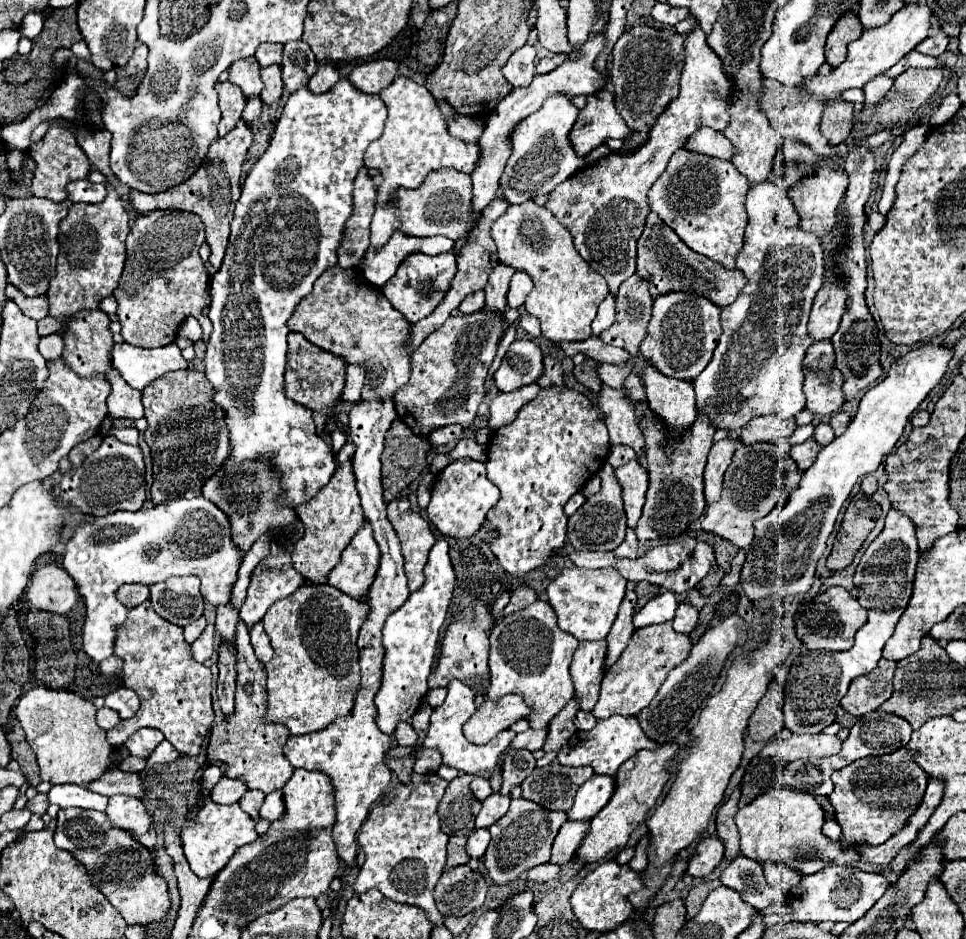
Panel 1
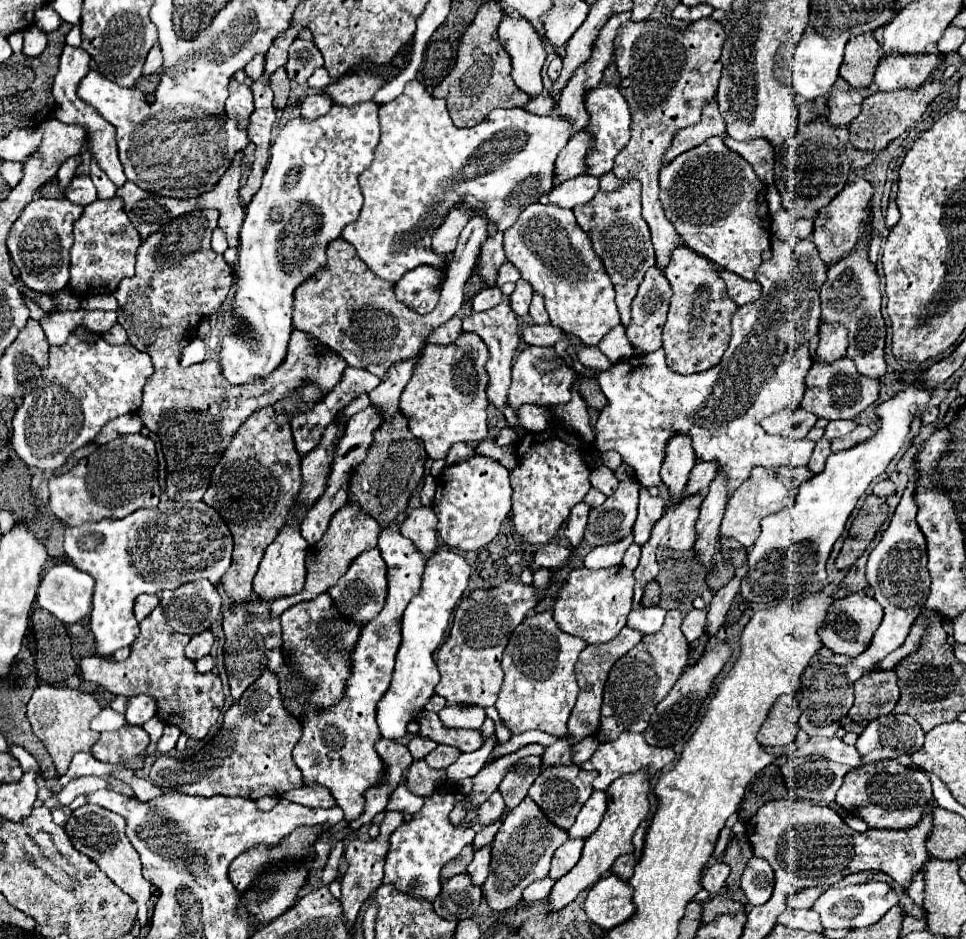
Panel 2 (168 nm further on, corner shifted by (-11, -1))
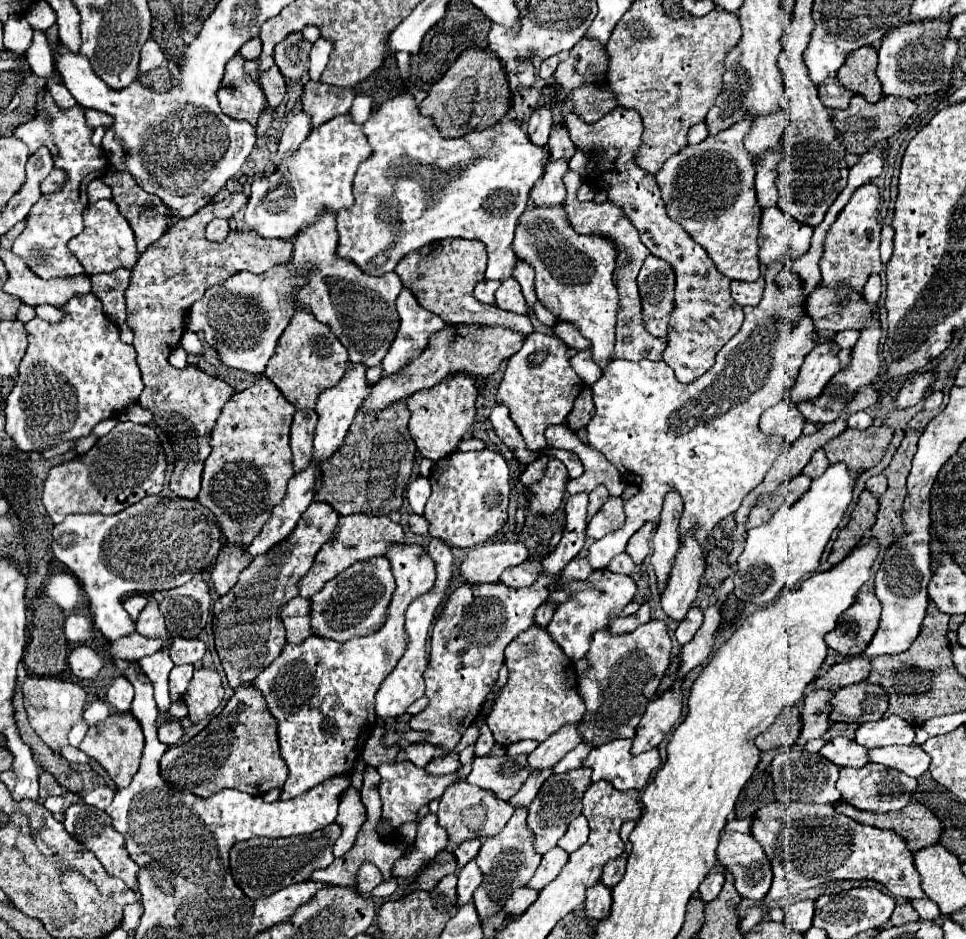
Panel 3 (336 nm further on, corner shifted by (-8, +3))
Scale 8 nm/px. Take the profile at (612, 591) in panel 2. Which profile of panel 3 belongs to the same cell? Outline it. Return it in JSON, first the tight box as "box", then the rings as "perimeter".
{"box":[548,569,636,661],"perimeter":[[[600,569],[594,571],[588,579],[588,589],[584,591],[572,591],[568,595],[568,601],[556,607],[556,613],[548,625],[550,635],[556,639],[556,643],[564,649],[564,653],[576,661],[582,655],[586,655],[588,651],[588,643],[592,633],[596,633],[598,629],[608,629],[610,619],[612,617],[620,617],[618,613],[632,601],[634,593],[636,593],[636,583],[630,575],[620,575],[620,573],[612,573],[610,569]]]}

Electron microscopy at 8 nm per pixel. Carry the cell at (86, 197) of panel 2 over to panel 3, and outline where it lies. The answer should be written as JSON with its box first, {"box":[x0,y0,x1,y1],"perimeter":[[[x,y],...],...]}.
{"box":[40,169,68,193],"perimeter":[[[52,169],[52,173],[42,181],[40,191],[42,193],[56,193],[56,191],[60,191],[64,187],[66,179],[68,179],[68,175],[64,173],[64,169]]]}

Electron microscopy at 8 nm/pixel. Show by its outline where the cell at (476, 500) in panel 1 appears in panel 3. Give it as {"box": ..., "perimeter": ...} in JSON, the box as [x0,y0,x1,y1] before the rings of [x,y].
{"box":[424,451,510,547],"perimeter":[[[468,451],[452,453],[440,459],[430,475],[432,495],[426,503],[424,517],[430,523],[428,533],[446,541],[452,547],[474,547],[484,543],[506,523],[506,509],[510,499],[510,469],[504,457],[496,451]]]}

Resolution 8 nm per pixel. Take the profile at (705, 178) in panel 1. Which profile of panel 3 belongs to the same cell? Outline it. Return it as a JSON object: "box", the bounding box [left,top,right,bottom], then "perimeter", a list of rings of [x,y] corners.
{"box":[656,119,762,281],"perimeter":[[[744,119],[728,131],[708,135],[698,145],[686,145],[672,155],[656,175],[668,217],[680,223],[686,233],[706,249],[722,275],[738,281],[756,281],[760,277],[756,237],[762,207],[756,201],[756,171],[742,145],[750,123],[752,119]]]}

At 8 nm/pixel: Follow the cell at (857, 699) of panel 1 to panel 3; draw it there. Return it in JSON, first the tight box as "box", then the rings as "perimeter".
{"box":[830,681,888,723],"perimeter":[[[858,681],[842,687],[830,699],[832,713],[830,721],[844,723],[866,723],[880,719],[888,709],[888,693],[882,685]]]}

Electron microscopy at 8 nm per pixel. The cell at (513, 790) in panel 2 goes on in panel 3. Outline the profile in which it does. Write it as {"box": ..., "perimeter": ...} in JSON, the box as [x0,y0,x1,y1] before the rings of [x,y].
{"box":[466,755,532,801],"perimeter":[[[504,755],[498,759],[480,759],[472,763],[472,771],[466,777],[470,785],[480,785],[482,789],[494,791],[500,799],[508,801],[524,785],[532,769],[528,769],[526,755]]]}

